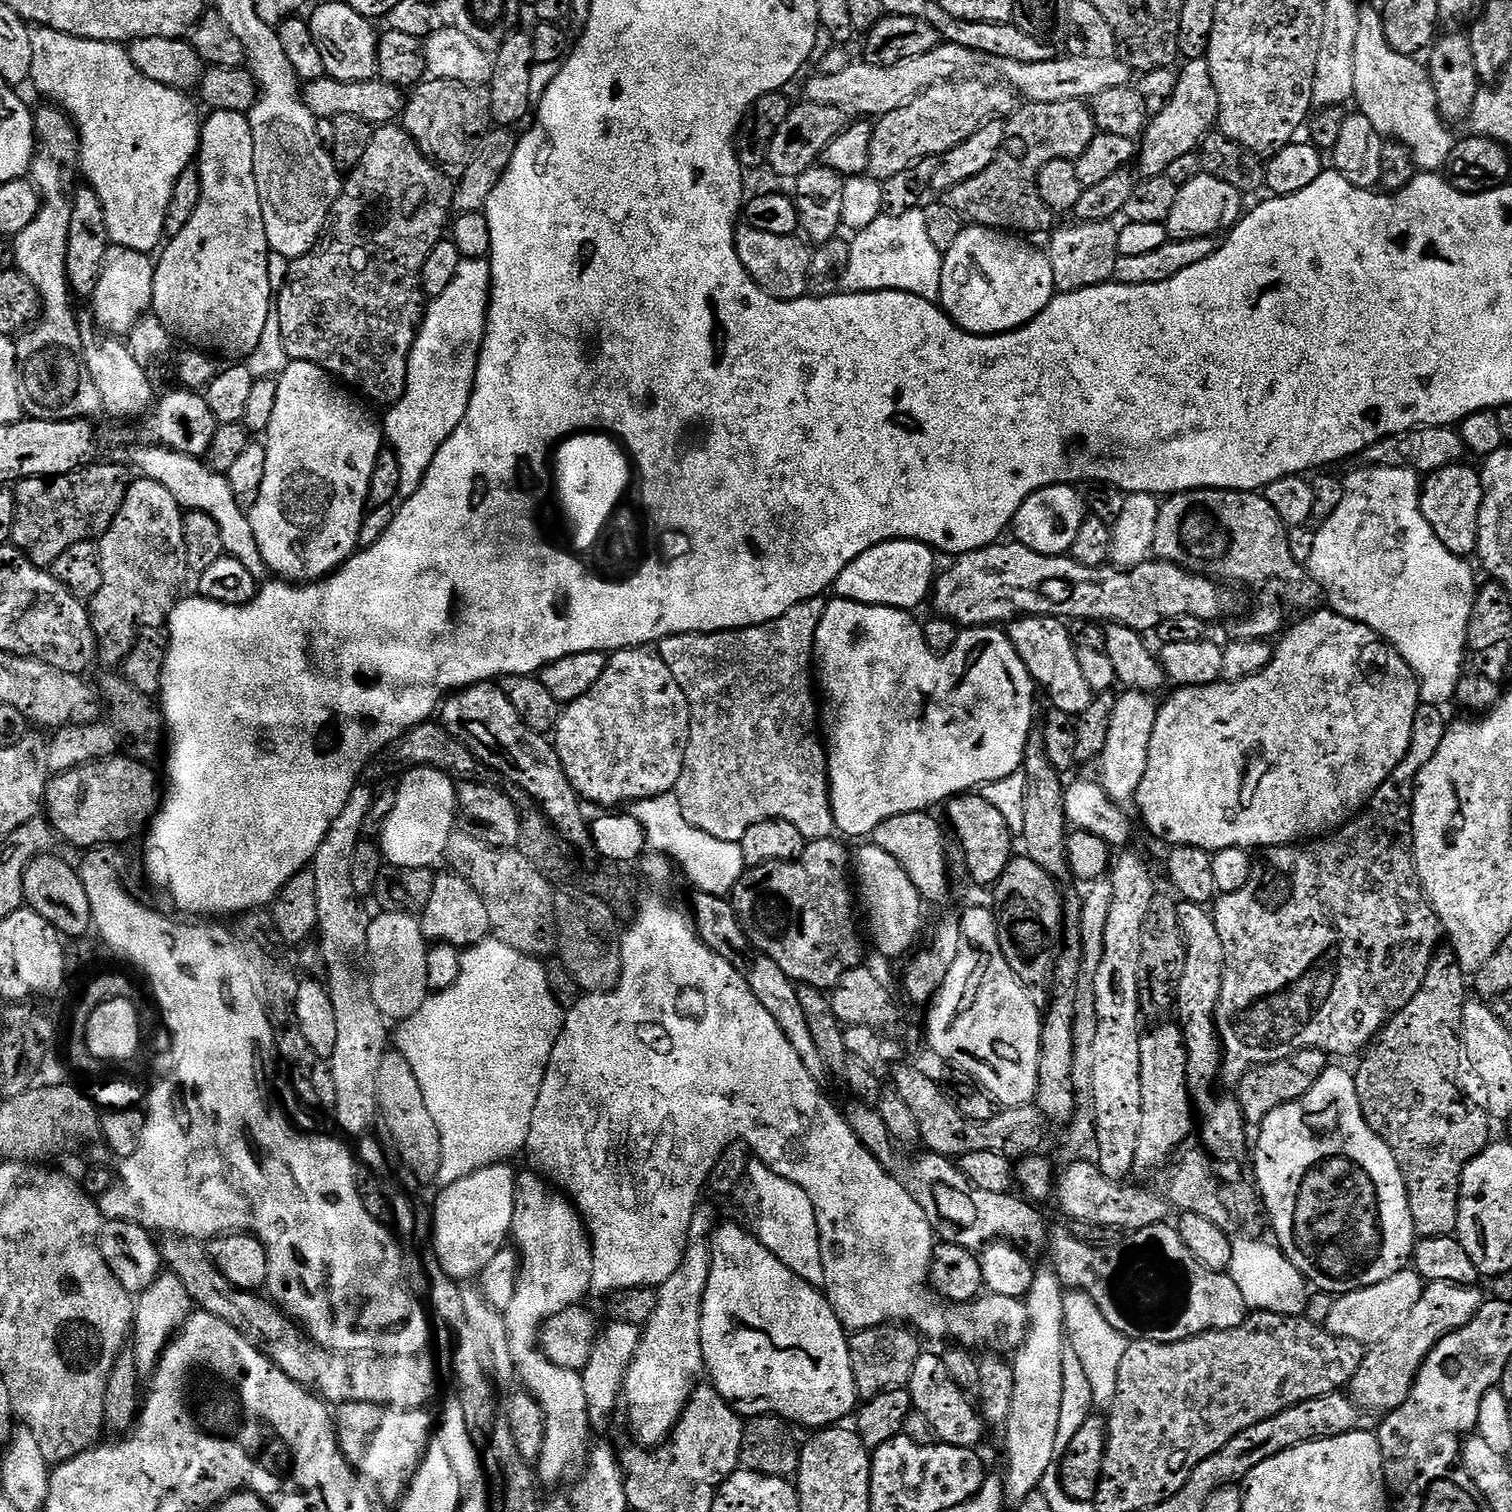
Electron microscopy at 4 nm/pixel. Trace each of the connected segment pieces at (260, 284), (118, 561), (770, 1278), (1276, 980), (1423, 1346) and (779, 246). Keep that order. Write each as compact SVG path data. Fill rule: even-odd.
M213 111L211 115L209 120L203 121L200 130L200 201L186 226L163 245L160 260L158 256L155 261L151 311L166 332L180 334L190 343L187 345L195 349L247 356L257 348L268 314L274 309L266 222L262 218L262 202L258 198L258 182L254 178L254 138L245 113Z
M147 478L139 479L127 485L118 514L98 540L102 586L98 586L96 593L91 596L88 613L94 626L98 660L101 665L123 665L124 659L134 646L136 633L141 625L160 626L167 621L172 605L178 599L176 591L183 586L184 579L187 578L188 572L190 573L184 529L185 509L162 482Z
M721 1223L713 1231L711 1238L712 1246L712 1269L710 1278L706 1282L706 1294L702 1302L702 1354L704 1355L704 1366L707 1375L712 1375L711 1387L716 1389L721 1398L731 1402L736 1411L745 1418L754 1416L780 1416L783 1420L793 1425L805 1424L811 1430L831 1428L839 1425L848 1415L851 1417L857 1411L862 1400L862 1393L859 1384L856 1383L856 1362L850 1343L849 1333L846 1331L843 1320L829 1297L824 1296L819 1287L802 1279L797 1272L787 1268L772 1251L770 1251L760 1240L759 1235L747 1232L736 1224Z
M1420 703L1414 714L1412 741L1402 762L1398 762L1396 769L1388 775L1386 782L1382 782L1372 799L1343 828L1337 828L1335 832L1311 842L1281 844L1279 848L1267 849L1263 853L1264 865L1261 868L1259 865L1258 875L1249 880L1246 886L1242 886L1242 890L1226 892L1219 897L1220 933L1230 945L1230 971L1224 977L1224 990L1220 995L1221 1006L1218 1010L1218 1031L1222 1037L1227 1067L1229 1064L1234 1071L1244 1074L1261 1064L1273 1064L1282 1058L1290 1058L1309 1050L1321 1050L1333 1057L1352 1056L1360 1051L1363 1053L1383 1032L1384 1025L1408 1005L1418 990L1422 990L1422 982L1426 982L1431 962L1442 944L1442 927L1436 911L1424 894L1422 881L1416 875L1416 858L1412 850L1412 799L1422 766L1426 766L1426 762L1438 754L1438 746L1442 746L1442 738L1446 738L1448 733L1450 720L1449 717L1444 717L1444 712L1445 709L1439 704Z
M1431 1281L1425 1287L1422 1298L1418 1298L1418 1306L1410 1310L1406 1322L1402 1322L1402 1326L1398 1326L1398 1330L1393 1330L1387 1338L1382 1338L1382 1342L1371 1345L1365 1351L1362 1366L1354 1374L1350 1385L1352 1399L1374 1414L1387 1414L1401 1408L1412 1393L1416 1376L1430 1350L1434 1350L1443 1336L1457 1332L1474 1318L1474 1314L1478 1314L1486 1299L1485 1293L1480 1293L1480 1290L1471 1284Z
M740 226L736 230L736 249L748 273L777 300L799 300L801 296L809 295L808 275L812 252L799 235L766 234L766 230Z

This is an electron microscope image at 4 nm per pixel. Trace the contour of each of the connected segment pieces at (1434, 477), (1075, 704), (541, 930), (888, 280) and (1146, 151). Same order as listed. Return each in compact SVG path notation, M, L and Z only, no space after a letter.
M1468 462L1451 464L1437 472L1429 472L1423 477L1420 509L1426 522L1430 522L1438 542L1442 542L1442 546L1446 546L1450 554L1468 558L1476 552L1483 497L1479 471L1475 467L1472 469Z
M1025 616L1013 621L1008 637L1037 685L1050 693L1050 704L1064 713L1081 716L1095 697L1092 684L1085 676L1077 645L1068 630L1069 625L1056 616Z
M463 830L453 831L448 840L446 864L474 890L486 906L490 917L491 935L514 946L527 956L548 958L557 951L558 929L556 927L556 898L552 892L553 881L545 876L516 848L495 848Z
M920 208L897 216L883 214L870 226L866 226L864 231L857 231L850 243L850 266L846 266L843 291L898 290L933 302L939 301L944 257L938 246L930 242L926 218Z
M1207 59L1203 60L1184 60L1182 66L1184 69L1179 69L1178 72L1178 86L1174 86L1174 94L1170 98L1170 102L1166 102L1166 106L1162 106L1160 112L1155 113L1149 119L1148 126L1144 130L1144 135L1138 144L1138 172L1141 177L1147 178L1150 176L1162 176L1165 175L1167 167L1170 166L1172 162L1177 161L1178 158L1181 158L1183 155L1190 155L1195 153L1199 149L1200 143L1207 138L1208 133L1213 131L1217 127L1218 121L1220 119L1220 107L1218 106L1218 90L1214 90L1214 78L1210 78L1210 66L1208 65Z

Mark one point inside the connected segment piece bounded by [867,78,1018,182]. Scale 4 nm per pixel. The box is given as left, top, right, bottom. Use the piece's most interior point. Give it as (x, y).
(930, 125)

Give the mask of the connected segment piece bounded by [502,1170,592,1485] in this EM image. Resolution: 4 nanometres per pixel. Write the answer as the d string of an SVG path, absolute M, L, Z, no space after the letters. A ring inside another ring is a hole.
M525 1170L522 1174L520 1172L515 1177L515 1182L516 1194L510 1209L510 1224L512 1220L512 1240L516 1243L514 1248L518 1253L518 1275L514 1298L510 1298L510 1306L502 1309L502 1316L504 1328L508 1331L508 1356L512 1359L512 1368L524 1387L521 1389L539 1404L544 1417L544 1437L539 1455L534 1461L534 1472L541 1485L556 1484L576 1463L579 1465L589 1451L588 1403L586 1390L582 1390L580 1372L575 1368L554 1366L537 1348L533 1333L548 1317L579 1305L583 1301L580 1299L586 1294L589 1295L592 1286L592 1242L588 1239L588 1229L584 1227L584 1222L569 1197L549 1186L531 1170Z

